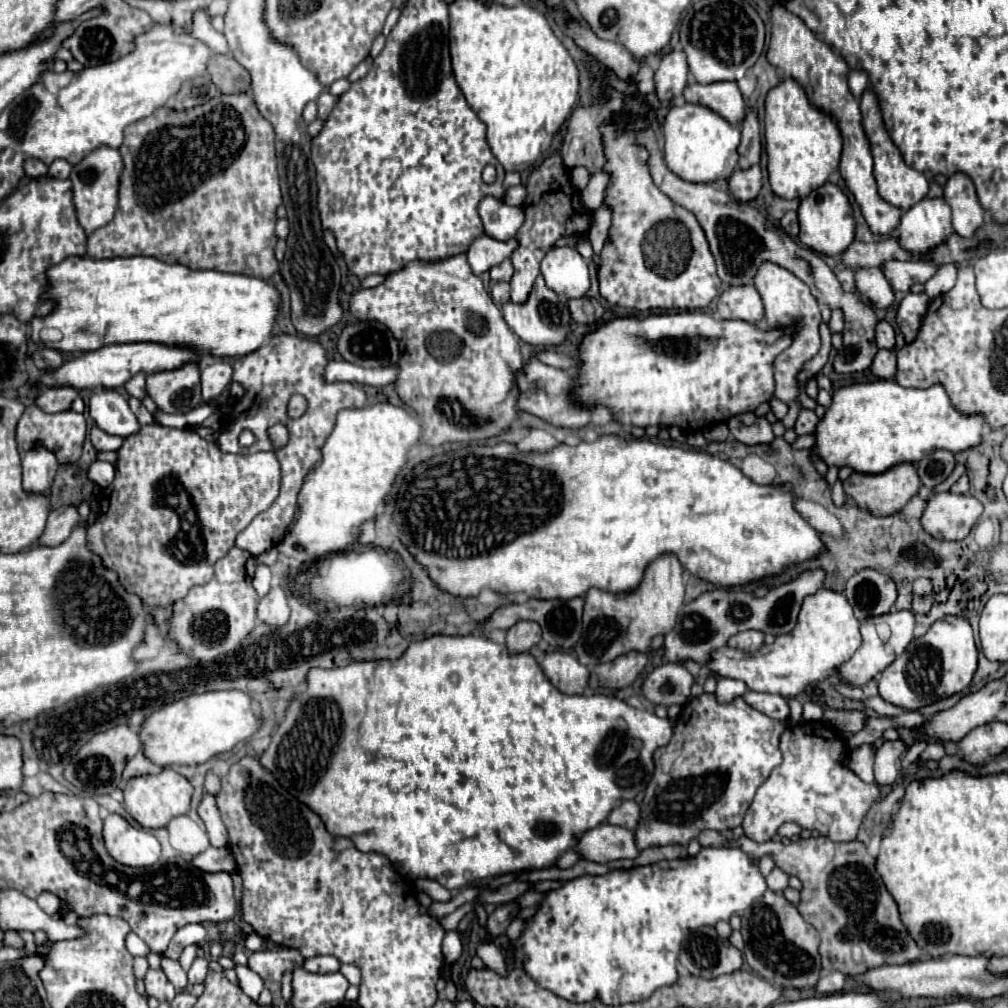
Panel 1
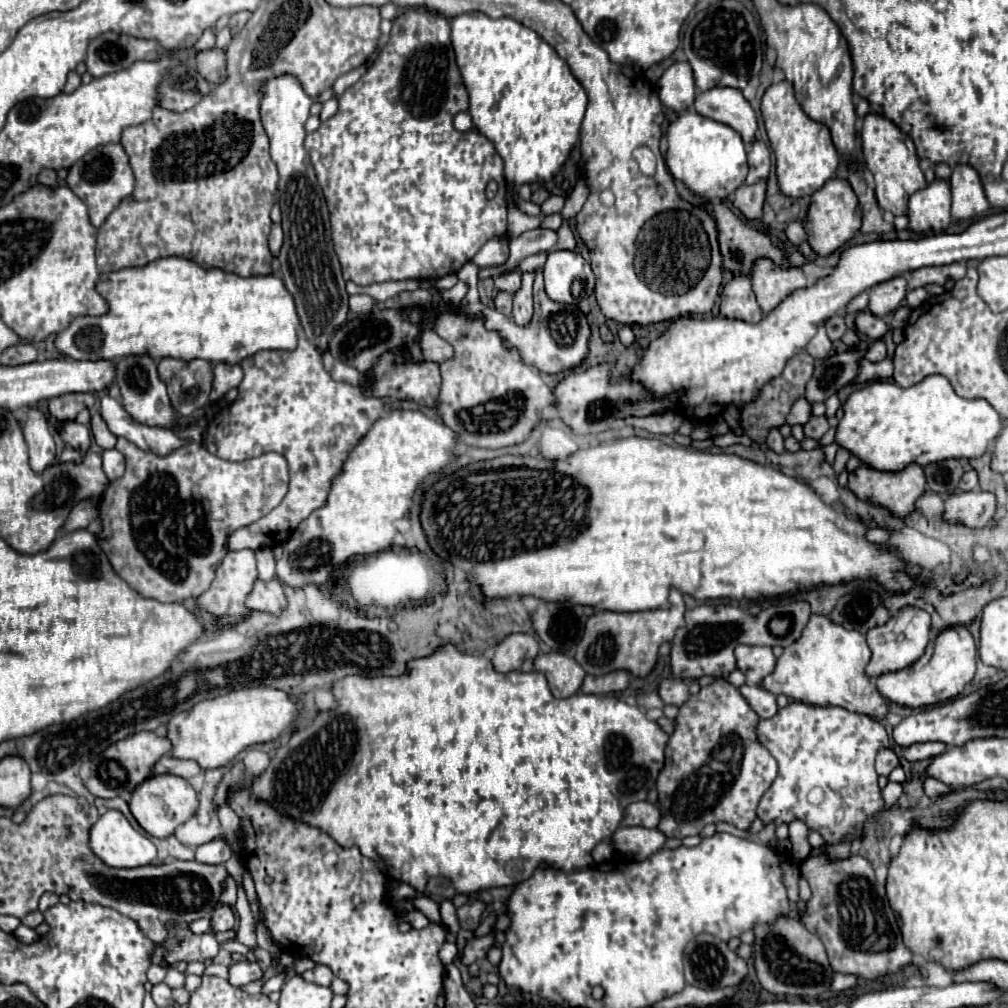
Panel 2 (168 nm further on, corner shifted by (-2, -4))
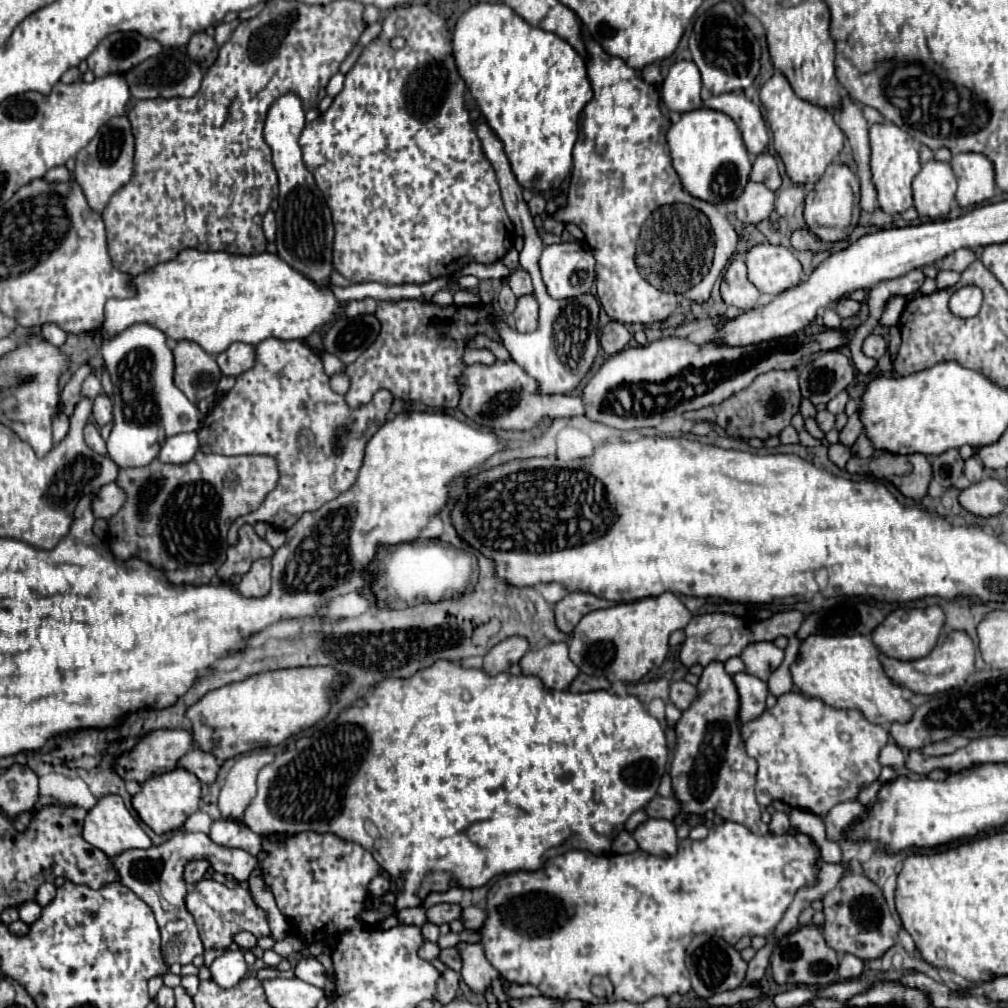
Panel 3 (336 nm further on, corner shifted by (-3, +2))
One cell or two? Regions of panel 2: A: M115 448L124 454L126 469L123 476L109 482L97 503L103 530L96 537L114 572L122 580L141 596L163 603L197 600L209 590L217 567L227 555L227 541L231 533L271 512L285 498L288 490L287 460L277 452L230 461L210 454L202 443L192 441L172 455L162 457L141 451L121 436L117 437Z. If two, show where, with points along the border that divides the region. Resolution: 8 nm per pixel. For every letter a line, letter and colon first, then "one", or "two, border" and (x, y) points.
A: one

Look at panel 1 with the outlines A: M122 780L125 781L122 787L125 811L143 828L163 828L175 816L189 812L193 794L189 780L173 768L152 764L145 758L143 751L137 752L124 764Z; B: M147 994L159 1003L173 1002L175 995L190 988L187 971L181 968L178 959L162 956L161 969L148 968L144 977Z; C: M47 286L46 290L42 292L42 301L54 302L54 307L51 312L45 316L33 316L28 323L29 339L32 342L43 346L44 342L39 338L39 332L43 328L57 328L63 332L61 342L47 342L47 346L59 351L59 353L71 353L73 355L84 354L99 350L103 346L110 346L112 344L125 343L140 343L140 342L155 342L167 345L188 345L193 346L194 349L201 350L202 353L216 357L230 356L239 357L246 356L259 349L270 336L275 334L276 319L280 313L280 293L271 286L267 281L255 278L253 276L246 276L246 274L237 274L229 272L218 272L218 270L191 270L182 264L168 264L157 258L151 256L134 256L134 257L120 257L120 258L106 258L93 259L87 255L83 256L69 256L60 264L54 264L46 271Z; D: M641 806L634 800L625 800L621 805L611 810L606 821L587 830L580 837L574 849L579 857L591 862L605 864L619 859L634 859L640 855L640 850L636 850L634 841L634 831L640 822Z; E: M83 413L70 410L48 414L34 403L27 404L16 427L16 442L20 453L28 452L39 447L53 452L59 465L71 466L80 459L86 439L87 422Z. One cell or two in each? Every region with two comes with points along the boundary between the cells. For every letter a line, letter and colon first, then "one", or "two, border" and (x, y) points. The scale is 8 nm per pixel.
A: two, border (164, 768), (154, 773), (136, 775), (125, 782)
B: two, border (161, 968), (168, 981), (178, 992)
C: one
D: two, border (606, 820), (608, 823), (633, 831)
E: one

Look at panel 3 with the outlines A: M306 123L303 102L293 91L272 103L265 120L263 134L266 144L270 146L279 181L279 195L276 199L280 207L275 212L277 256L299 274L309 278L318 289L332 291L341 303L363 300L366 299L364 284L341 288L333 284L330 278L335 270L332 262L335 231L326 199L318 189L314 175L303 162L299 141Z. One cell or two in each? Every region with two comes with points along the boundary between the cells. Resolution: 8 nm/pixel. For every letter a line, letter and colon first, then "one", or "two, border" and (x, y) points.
A: one

